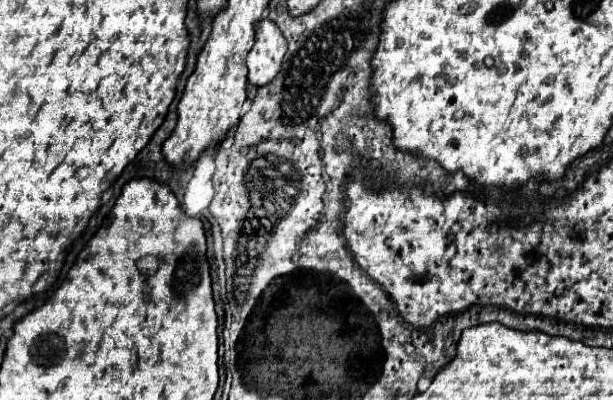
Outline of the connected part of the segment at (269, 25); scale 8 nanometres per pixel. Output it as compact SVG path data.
M261 18L261 22L257 22L257 44L247 54L249 82L253 86L263 86L271 82L281 70L285 52L287 42L281 30L277 30L273 20Z

